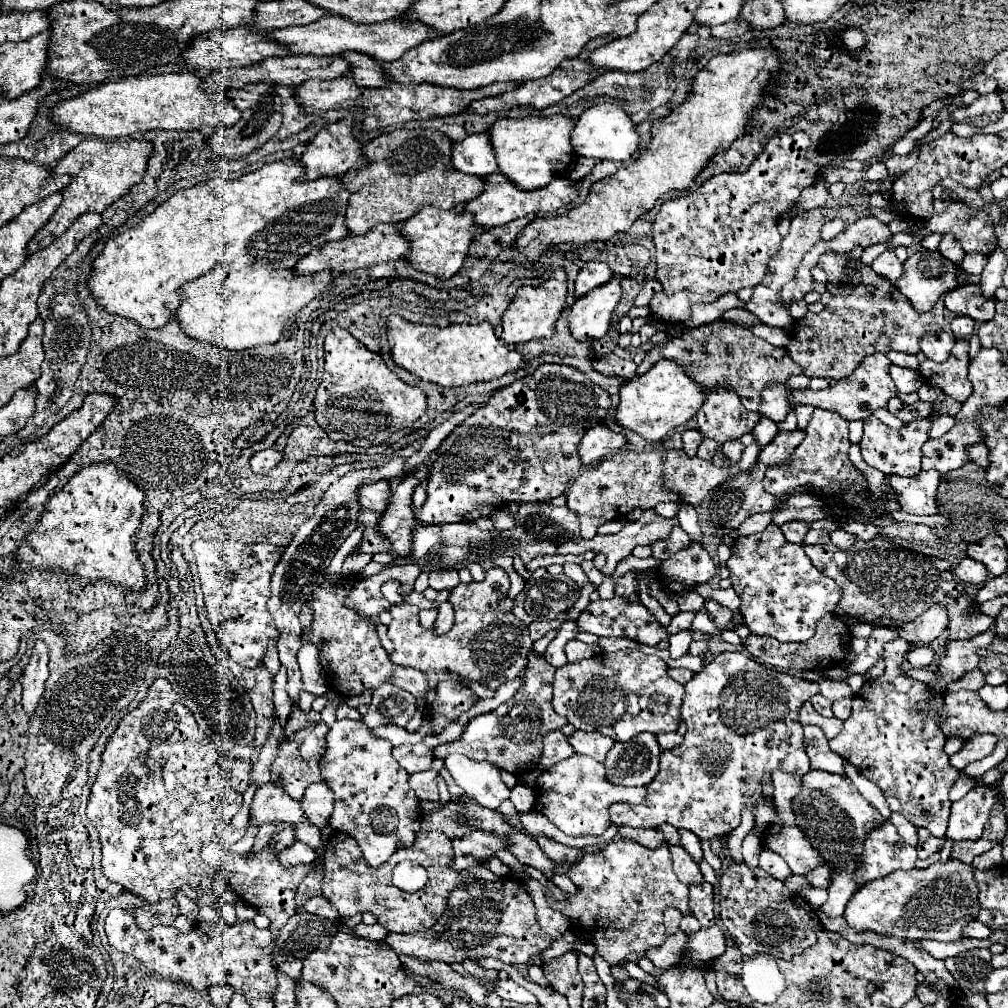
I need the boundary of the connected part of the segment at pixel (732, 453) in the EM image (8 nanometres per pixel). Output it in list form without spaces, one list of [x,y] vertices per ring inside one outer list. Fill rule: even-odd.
[[[730,441],[730,443],[726,443],[726,445],[722,447],[722,451],[724,451],[724,455],[728,457],[730,463],[738,463],[738,461],[740,461],[740,455],[742,455],[742,451],[744,451],[744,445],[742,445],[740,441]]]

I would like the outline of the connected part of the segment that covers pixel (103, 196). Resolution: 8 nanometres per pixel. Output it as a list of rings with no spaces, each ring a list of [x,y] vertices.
[[[86,139],[78,143],[72,151],[68,151],[58,165],[52,169],[54,175],[72,175],[70,183],[64,187],[62,203],[58,205],[52,219],[30,239],[26,247],[26,255],[38,251],[38,247],[46,247],[58,235],[62,235],[82,213],[96,211],[102,213],[108,205],[118,201],[142,175],[146,173],[146,157],[150,157],[150,147],[140,141],[100,141]]]

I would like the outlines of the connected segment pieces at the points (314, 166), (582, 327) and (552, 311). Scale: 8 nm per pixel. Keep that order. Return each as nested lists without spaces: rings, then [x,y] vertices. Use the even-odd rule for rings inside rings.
[[[348,115],[342,121],[336,121],[336,123],[330,123],[326,127],[322,127],[314,135],[314,139],[308,141],[306,151],[300,157],[300,163],[304,167],[304,179],[314,181],[314,179],[320,179],[320,177],[340,177],[350,169],[366,167],[366,159],[362,159],[362,153],[360,153],[362,147],[352,137],[352,123],[354,123],[354,117]]]
[[[614,277],[606,287],[590,291],[590,295],[578,299],[568,313],[570,333],[576,341],[600,339],[606,335],[610,325],[610,315],[622,297],[620,279]]]
[[[558,269],[544,285],[540,287],[520,287],[512,303],[502,315],[502,341],[508,345],[526,343],[532,339],[544,339],[554,335],[554,323],[562,313],[566,303],[566,273]]]

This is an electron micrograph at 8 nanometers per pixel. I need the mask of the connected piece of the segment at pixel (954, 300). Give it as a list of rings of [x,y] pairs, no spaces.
[[[978,285],[958,287],[958,291],[948,291],[944,295],[944,307],[956,315],[972,317],[974,321],[992,321],[994,319],[994,303],[982,299]]]

